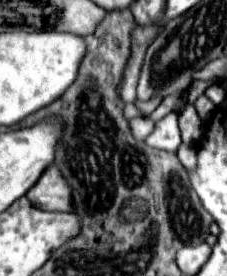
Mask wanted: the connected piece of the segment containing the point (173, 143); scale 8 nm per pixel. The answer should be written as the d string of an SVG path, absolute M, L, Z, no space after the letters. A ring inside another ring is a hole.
M156 124L154 132L152 132L150 138L146 140L146 144L152 144L152 148L176 152L178 146L182 144L178 124Z

